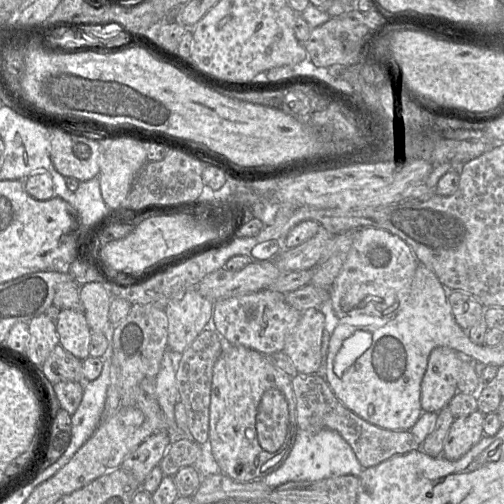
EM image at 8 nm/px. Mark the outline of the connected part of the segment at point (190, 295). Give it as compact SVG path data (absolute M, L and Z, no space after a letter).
M197 288L171 301L165 309L168 319L168 349L182 354L205 329L213 315L214 302L203 297Z

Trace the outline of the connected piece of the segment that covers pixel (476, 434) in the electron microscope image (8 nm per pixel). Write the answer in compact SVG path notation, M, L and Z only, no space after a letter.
M479 410L456 418L444 439L443 456L449 460L464 456L484 436L484 420L485 414Z

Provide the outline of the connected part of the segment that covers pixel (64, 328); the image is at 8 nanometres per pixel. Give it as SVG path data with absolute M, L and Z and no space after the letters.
M60 310L56 322L59 344L80 360L89 357L91 329L84 313Z

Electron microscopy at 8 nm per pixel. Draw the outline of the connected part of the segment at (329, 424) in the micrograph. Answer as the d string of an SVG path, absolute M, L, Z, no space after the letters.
M298 373L292 378L292 388L296 401L298 429L311 433L324 429L337 431L350 445L363 469L376 466L395 455L406 454L420 448L411 430L395 431L380 428L347 409L322 376Z

